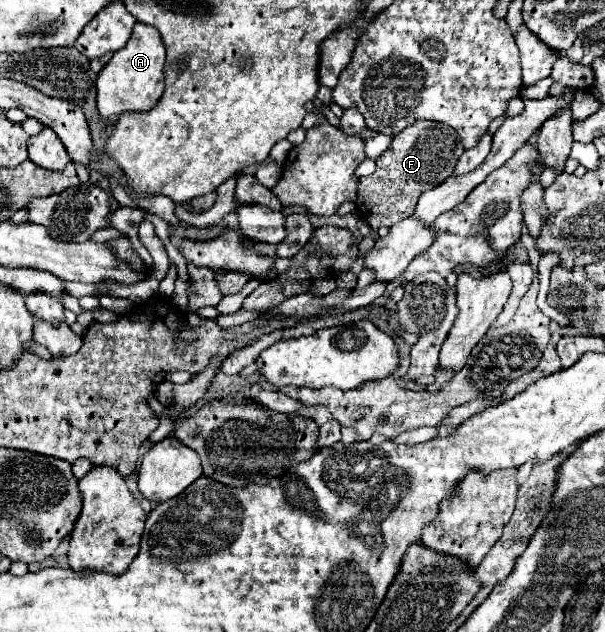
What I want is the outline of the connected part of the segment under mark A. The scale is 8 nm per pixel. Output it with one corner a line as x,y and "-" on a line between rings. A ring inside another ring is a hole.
135,23
129,43
113,53
111,61
97,75
97,111
103,119
117,117
121,113
143,113
157,105
163,95
163,63
165,63
165,45
161,33
145,23

